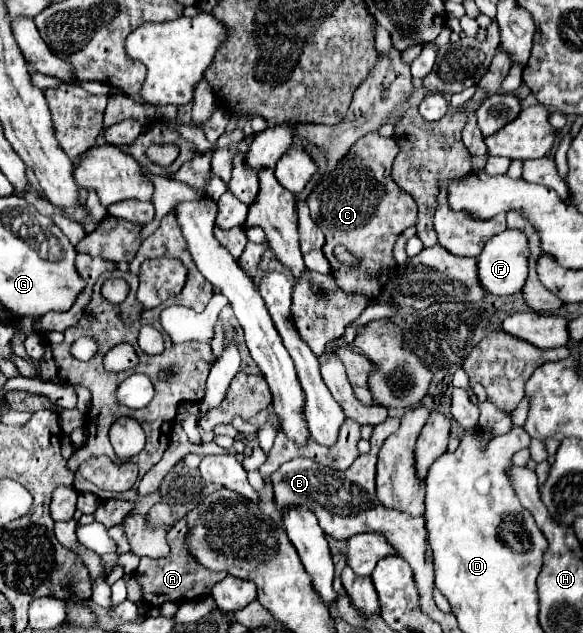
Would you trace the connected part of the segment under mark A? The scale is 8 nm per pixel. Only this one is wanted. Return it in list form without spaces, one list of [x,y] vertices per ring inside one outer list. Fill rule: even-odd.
[[[181,518],[171,532],[167,534],[169,546],[171,546],[171,554],[165,558],[141,558],[141,564],[135,572],[139,584],[143,586],[143,600],[149,606],[161,606],[167,600],[173,602],[187,602],[187,600],[199,600],[199,598],[207,598],[211,594],[211,588],[223,580],[227,574],[225,572],[211,572],[207,568],[203,568],[195,558],[191,558],[187,552],[187,520]]]

